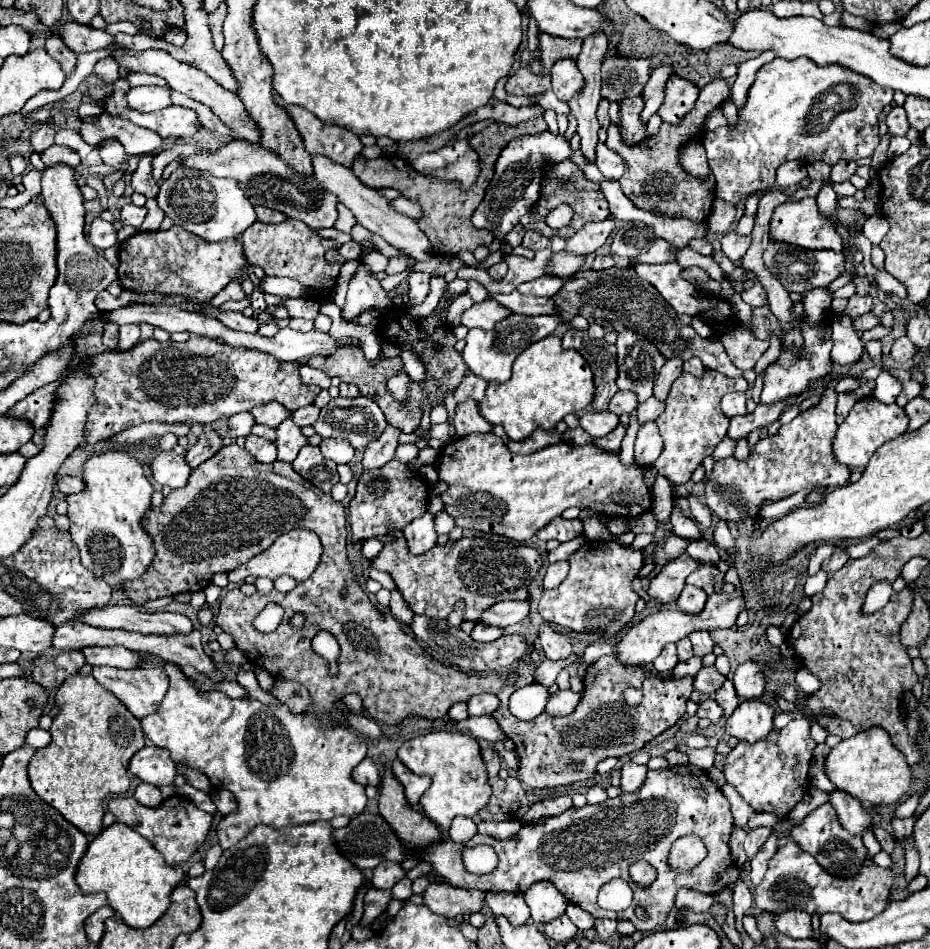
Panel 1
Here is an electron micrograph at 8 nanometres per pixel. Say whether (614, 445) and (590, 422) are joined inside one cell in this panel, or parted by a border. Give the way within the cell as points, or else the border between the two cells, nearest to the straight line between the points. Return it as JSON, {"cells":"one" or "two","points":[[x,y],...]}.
{"cells":"two","points":[[593,439],[604,437],[604,435],[611,433],[621,423]]}

